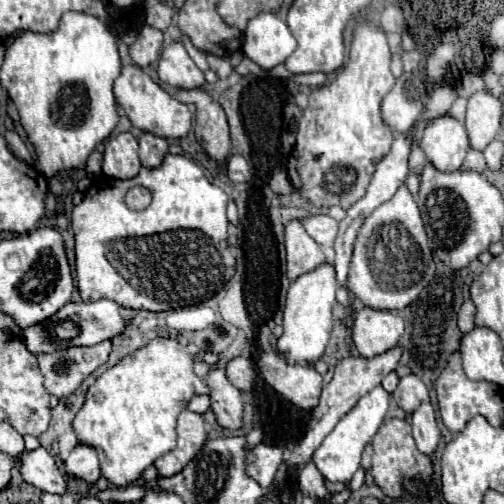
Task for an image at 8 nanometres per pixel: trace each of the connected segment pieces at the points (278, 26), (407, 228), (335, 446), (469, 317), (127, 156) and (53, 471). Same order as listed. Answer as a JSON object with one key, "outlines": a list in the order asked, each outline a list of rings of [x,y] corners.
{"outlines":[[[[264,12],[248,20],[242,48],[252,62],[270,70],[284,64],[284,60],[296,50],[296,38],[286,22],[282,22],[276,14]]],[[[404,184],[388,202],[380,204],[380,208],[376,208],[364,220],[354,244],[348,288],[364,306],[402,310],[414,298],[418,298],[418,294],[428,286],[432,278],[434,258],[428,244],[428,236],[424,232],[418,204],[412,198],[408,186]]],[[[376,386],[372,392],[362,396],[356,402],[356,406],[322,440],[322,444],[312,454],[312,462],[322,472],[322,476],[326,476],[326,480],[330,480],[330,482],[348,482],[350,476],[354,476],[354,472],[360,468],[364,448],[372,442],[376,430],[384,422],[384,416],[388,412],[388,402],[390,402],[388,398],[390,398],[390,394],[382,386]]],[[[464,300],[458,312],[458,328],[462,332],[470,332],[474,328],[474,314],[476,314],[476,306],[472,304],[472,300]]],[[[122,132],[106,142],[102,172],[110,178],[134,178],[140,170],[138,140],[130,132]]],[[[38,446],[36,450],[24,450],[18,456],[18,464],[20,464],[20,474],[22,480],[36,486],[38,490],[44,492],[52,492],[52,494],[64,494],[66,482],[64,476],[60,474],[54,456]]]]}

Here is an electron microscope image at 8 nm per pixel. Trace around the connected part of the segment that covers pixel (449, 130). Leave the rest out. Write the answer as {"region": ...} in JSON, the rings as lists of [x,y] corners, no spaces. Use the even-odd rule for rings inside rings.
{"region":[[[452,116],[434,118],[420,142],[426,160],[440,172],[454,172],[460,168],[468,152],[468,132],[462,122]]]}

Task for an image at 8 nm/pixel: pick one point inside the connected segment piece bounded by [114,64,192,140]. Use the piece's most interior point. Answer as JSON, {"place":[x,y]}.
{"place":[148,107]}

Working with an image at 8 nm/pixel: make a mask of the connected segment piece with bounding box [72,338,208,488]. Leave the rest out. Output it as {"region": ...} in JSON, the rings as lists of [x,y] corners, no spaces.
{"region":[[[156,338],[156,340],[152,340],[150,344],[146,344],[144,348],[136,350],[134,354],[128,354],[126,358],[122,358],[116,366],[108,368],[108,370],[88,388],[84,406],[82,406],[80,412],[74,416],[72,428],[74,428],[74,432],[76,432],[80,444],[88,444],[88,446],[92,446],[92,448],[96,450],[98,460],[100,460],[102,476],[104,476],[108,482],[112,482],[114,486],[126,488],[130,482],[136,482],[136,480],[142,476],[142,472],[144,472],[150,464],[154,464],[156,458],[160,458],[162,454],[166,454],[166,452],[170,452],[172,448],[176,448],[176,420],[178,420],[178,414],[180,414],[180,412],[188,406],[188,402],[190,402],[194,396],[198,396],[198,394],[208,394],[208,384],[206,384],[202,378],[198,378],[198,376],[194,374],[194,358],[192,358],[192,354],[184,352],[184,348],[182,348],[182,344],[180,344],[178,340],[172,340],[172,338]]]}

